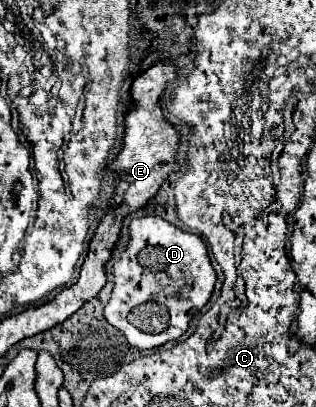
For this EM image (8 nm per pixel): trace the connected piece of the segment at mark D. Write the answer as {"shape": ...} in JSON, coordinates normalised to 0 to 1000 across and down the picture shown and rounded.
{"shape":[[[500,531],[424,536],[405,580],[399,614],[354,654],[361,713],[329,757],[329,781],[399,826],[411,850],[494,860],[595,811],[608,776],[671,727],[684,668],[633,580],[582,570]]]}

